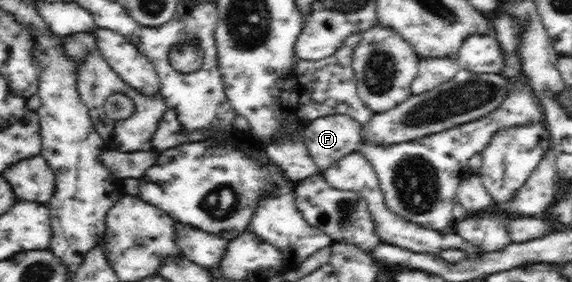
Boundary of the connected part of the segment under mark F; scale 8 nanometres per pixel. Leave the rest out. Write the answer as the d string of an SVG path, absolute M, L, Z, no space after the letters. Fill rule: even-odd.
M333 114L304 123L302 136L315 164L324 171L336 160L357 151L362 130L349 115Z

